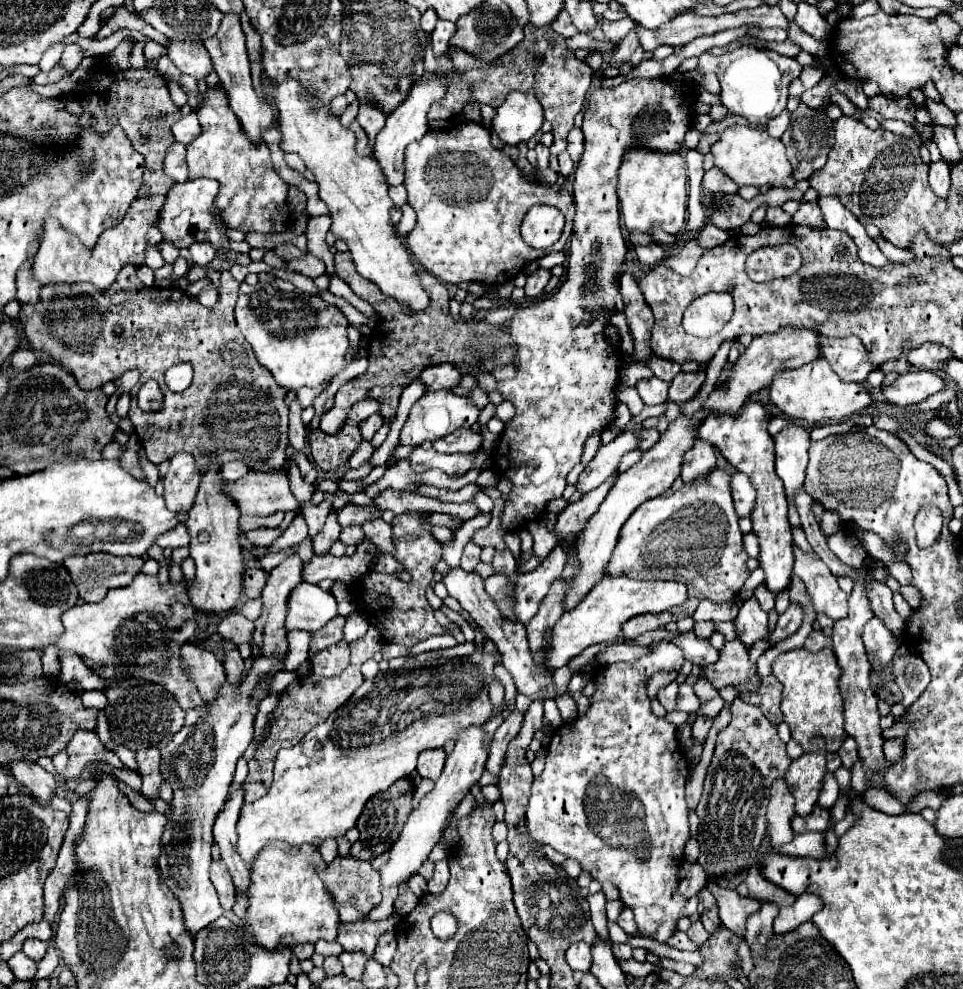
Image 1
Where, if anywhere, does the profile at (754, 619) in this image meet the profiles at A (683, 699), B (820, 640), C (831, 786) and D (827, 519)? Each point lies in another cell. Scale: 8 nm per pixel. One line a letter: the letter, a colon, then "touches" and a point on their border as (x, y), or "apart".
A: apart
B: apart
C: apart
D: apart

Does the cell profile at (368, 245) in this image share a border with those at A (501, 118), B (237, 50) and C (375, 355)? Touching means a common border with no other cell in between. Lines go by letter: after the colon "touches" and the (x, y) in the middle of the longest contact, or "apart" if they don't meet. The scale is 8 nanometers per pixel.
A: apart
B: touches (276, 115)
C: touches (389, 294)

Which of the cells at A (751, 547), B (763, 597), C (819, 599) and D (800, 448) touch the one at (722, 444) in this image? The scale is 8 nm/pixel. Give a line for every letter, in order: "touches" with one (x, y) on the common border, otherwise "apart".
A: touches (758, 544)
B: touches (768, 589)
C: touches (793, 559)
D: touches (775, 470)

